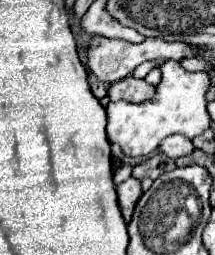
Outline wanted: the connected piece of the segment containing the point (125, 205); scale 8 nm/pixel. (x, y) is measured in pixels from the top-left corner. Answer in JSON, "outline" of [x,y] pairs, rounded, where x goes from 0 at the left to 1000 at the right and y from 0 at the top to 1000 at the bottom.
{"outline":[[[605,694],[595,710],[577,710],[567,725],[540,733],[549,749],[549,796],[558,796],[558,820],[567,820],[567,843],[586,859],[586,875],[605,875],[614,859],[614,835],[623,835],[623,812],[660,765],[660,741],[651,741],[651,710]]]}

